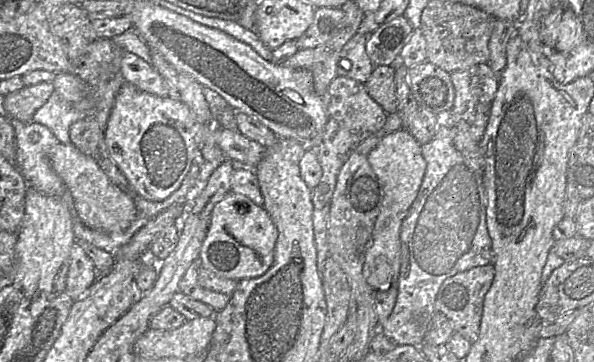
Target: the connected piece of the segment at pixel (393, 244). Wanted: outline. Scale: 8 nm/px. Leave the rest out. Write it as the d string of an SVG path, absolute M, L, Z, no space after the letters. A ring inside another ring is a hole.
M405 128L385 135L369 153L368 161L383 183L384 199L373 226L370 241L363 252L363 263L365 262L366 266L370 266L373 263L371 272L368 272L366 276L366 281L370 284L372 290L382 291L388 290L392 285L396 286L401 263L401 228L421 187L426 172L426 161L422 153L421 144Z

